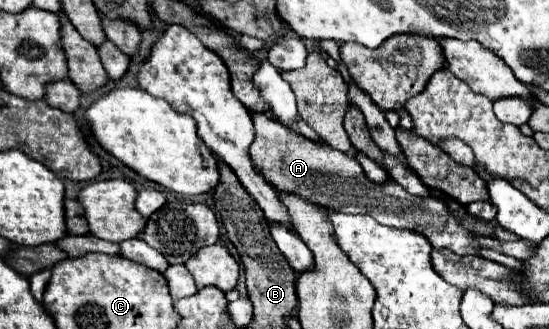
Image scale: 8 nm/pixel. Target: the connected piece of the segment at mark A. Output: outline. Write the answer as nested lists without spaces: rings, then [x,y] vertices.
[[[254,113],[252,119],[256,139],[250,145],[250,157],[258,173],[274,189],[292,191],[330,211],[366,213],[382,225],[422,233],[434,249],[450,249],[456,255],[478,255],[478,251],[482,249],[482,245],[478,243],[480,233],[466,229],[462,225],[462,219],[452,215],[452,211],[446,207],[444,199],[434,195],[426,199],[410,195],[402,185],[394,183],[394,179],[388,179],[386,183],[374,183],[364,175],[360,163],[348,153],[330,149],[330,145],[326,143],[320,143],[318,151],[316,141],[310,141],[304,135],[282,127],[282,123],[270,119],[264,113]]]

